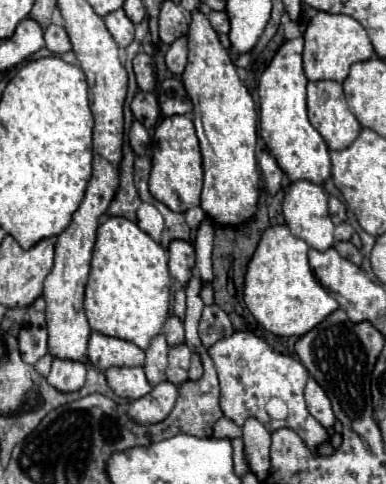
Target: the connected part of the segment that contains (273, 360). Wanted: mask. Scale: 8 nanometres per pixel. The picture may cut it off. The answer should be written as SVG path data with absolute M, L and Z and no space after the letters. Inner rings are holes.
M233 332L229 338L215 342L209 348L209 356L215 362L221 382L221 410L235 424L241 426L247 418L253 416L265 428L269 428L269 432L275 432L279 428L291 428L313 452L317 452L317 446L321 442L329 440L327 430L309 414L305 406L303 390L309 380L309 372L297 357L273 352L262 338L257 338L251 332Z

